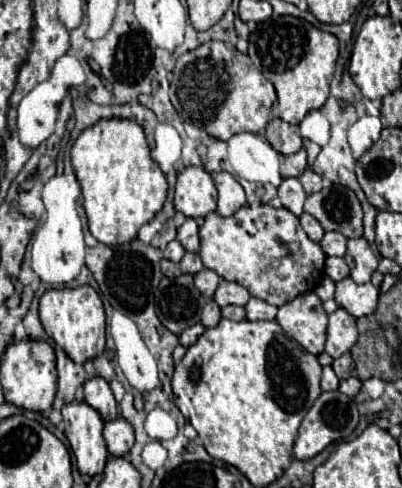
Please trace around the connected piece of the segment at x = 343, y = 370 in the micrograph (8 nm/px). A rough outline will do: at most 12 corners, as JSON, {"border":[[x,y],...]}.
{"border":[[349,354],[337,358],[333,366],[339,380],[355,376]]}

